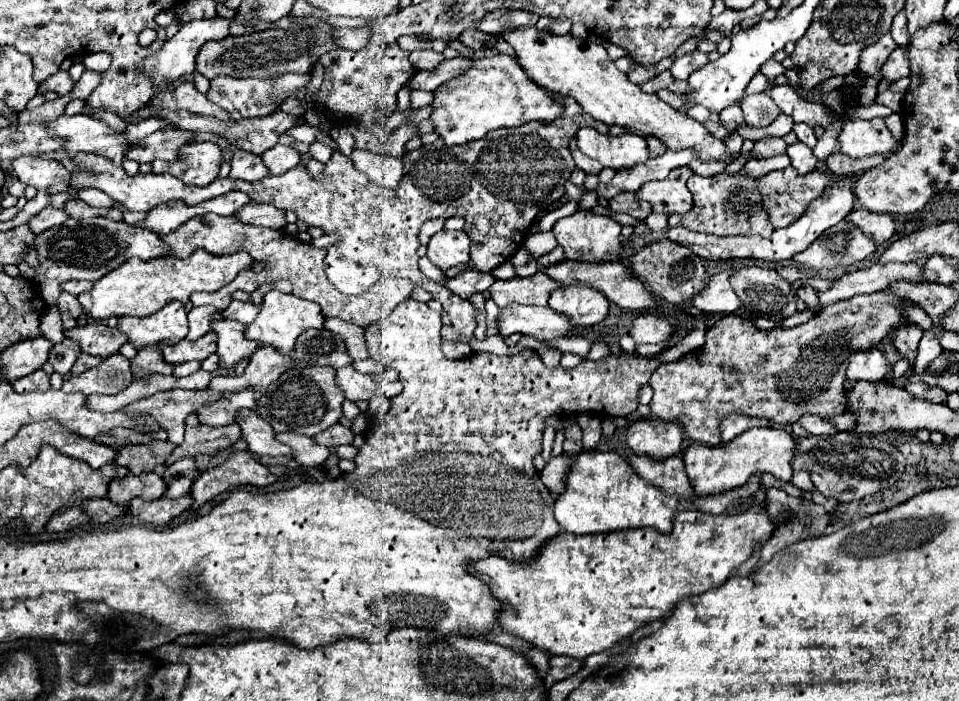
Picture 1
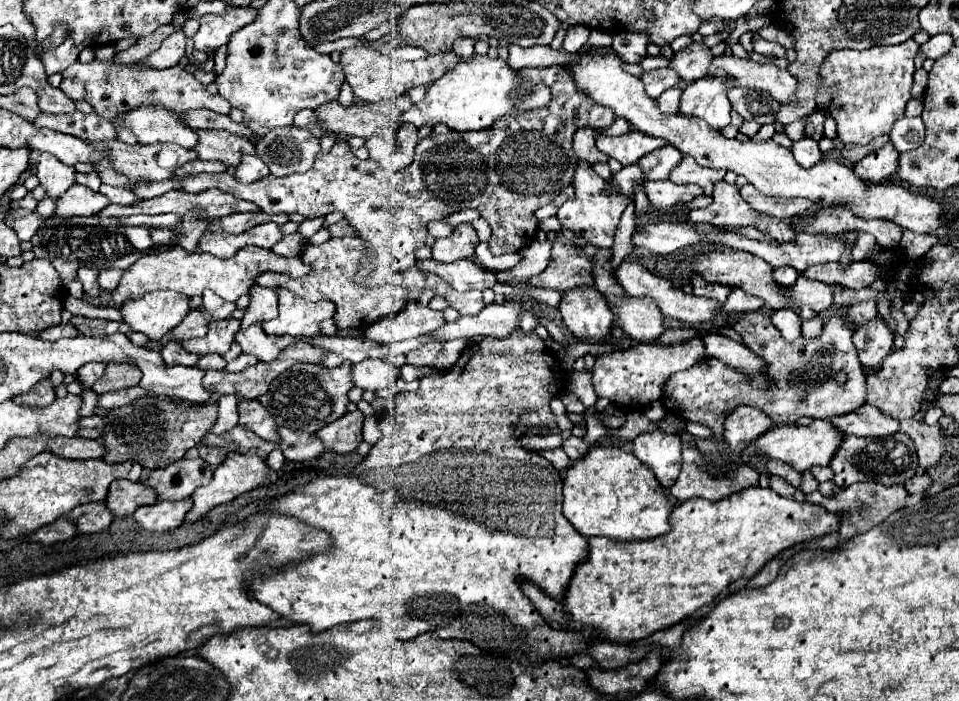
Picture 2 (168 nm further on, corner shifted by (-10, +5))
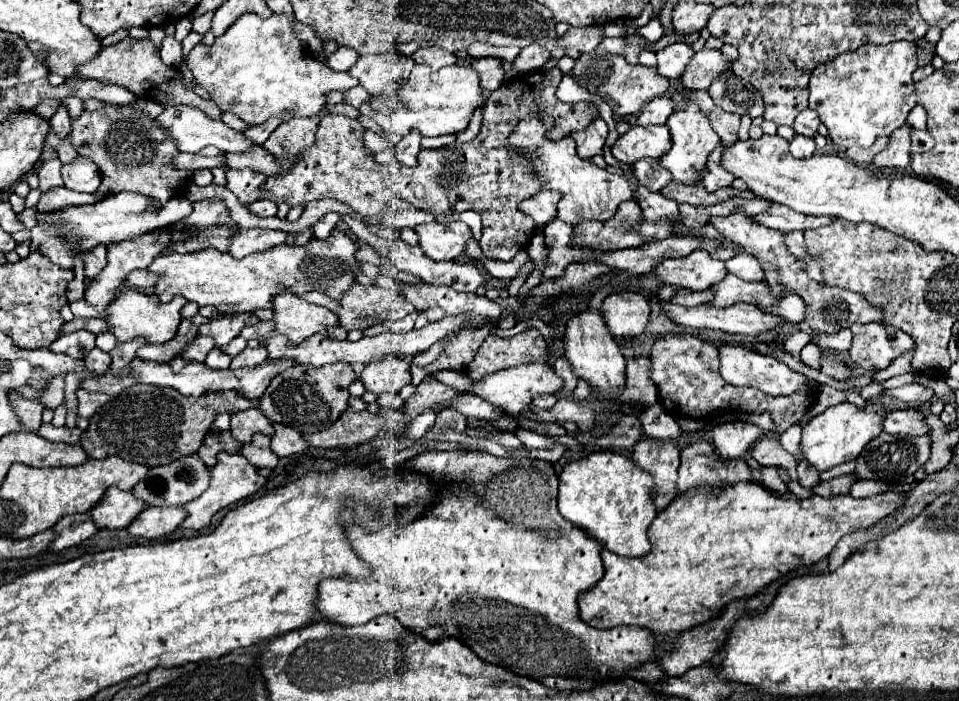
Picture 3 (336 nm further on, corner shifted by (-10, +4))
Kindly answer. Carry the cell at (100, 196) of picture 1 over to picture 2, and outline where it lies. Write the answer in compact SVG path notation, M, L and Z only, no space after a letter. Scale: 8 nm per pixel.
M91 172L91 174L77 174L77 182L83 184L83 186L87 186L87 188L91 188L93 192L97 192L99 186L101 186L101 178L97 176L97 172Z

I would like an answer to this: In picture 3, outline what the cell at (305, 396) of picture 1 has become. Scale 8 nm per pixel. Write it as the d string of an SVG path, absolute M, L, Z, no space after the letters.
M333 363L325 367L293 365L273 379L259 401L259 409L271 423L285 423L299 433L315 433L329 427L349 407L349 385L353 381L355 373L349 363Z

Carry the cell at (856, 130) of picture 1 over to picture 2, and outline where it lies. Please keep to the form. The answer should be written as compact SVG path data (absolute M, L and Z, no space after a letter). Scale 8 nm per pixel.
M907 40L895 46L873 46L869 50L837 50L829 54L821 66L823 86L817 92L817 104L825 112L829 112L837 122L837 136L843 144L869 144L877 136L885 136L891 132L895 120L905 114L905 104L911 98L913 84L913 58L919 50L915 40Z

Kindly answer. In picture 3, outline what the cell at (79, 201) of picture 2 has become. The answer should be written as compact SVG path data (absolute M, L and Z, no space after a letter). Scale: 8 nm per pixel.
M55 187L51 191L41 193L41 199L37 203L37 211L53 213L53 211L61 211L69 205L89 205L95 201L97 199L91 193L79 193L79 191L71 191L65 187Z

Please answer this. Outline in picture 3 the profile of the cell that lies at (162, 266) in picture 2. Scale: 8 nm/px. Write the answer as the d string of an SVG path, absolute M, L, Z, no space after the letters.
M333 229L327 239L311 239L305 247L277 245L263 253L253 253L235 259L231 253L217 249L201 249L193 253L159 255L149 271L159 275L155 293L161 301L171 301L175 295L197 303L199 307L213 305L217 313L245 313L255 309L271 309L273 297L283 291L305 293L317 289L331 299L341 299L361 273L361 263L355 259L357 245L343 231Z

